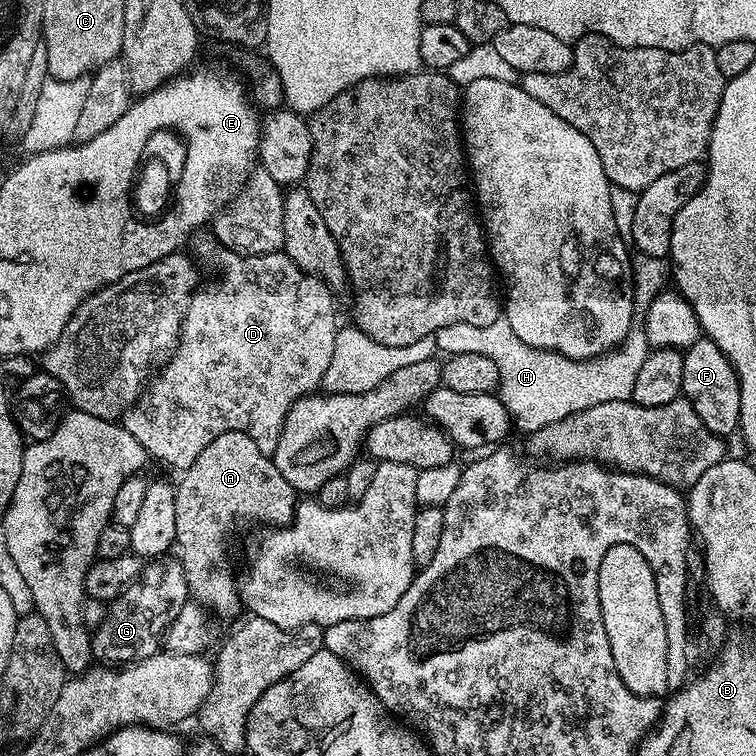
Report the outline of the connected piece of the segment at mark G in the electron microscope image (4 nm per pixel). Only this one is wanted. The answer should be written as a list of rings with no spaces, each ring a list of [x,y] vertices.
[[[165,554],[153,559],[152,564],[141,571],[140,576],[123,594],[116,600],[111,601],[105,610],[102,622],[91,633],[92,654],[95,663],[100,666],[123,666],[126,664],[137,664],[139,660],[145,660],[161,651],[164,642],[164,631],[182,614],[182,606],[186,606],[190,600],[188,595],[188,583],[184,567],[175,555]]]

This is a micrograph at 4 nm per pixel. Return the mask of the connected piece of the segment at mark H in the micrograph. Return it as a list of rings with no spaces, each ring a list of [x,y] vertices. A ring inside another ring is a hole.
[[[506,318],[479,329],[478,336],[478,351],[498,366],[500,400],[511,414],[513,425],[517,429],[525,428],[528,434],[564,420],[575,412],[590,410],[590,406],[630,400],[642,362],[646,362],[646,354],[650,351],[648,337],[643,331],[633,330],[615,350],[605,351],[592,360],[571,360],[558,352],[526,346],[526,342],[510,330],[510,322]]]

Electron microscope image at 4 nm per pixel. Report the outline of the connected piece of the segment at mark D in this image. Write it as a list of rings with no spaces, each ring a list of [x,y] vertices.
[[[213,235],[199,236],[195,237],[195,259],[205,260],[216,271],[216,281],[209,288],[201,287],[192,293],[176,351],[151,377],[146,399],[137,400],[122,417],[124,428],[142,442],[153,461],[161,460],[166,467],[177,470],[194,466],[194,458],[198,458],[218,434],[227,432],[241,432],[254,438],[258,450],[272,457],[292,403],[320,388],[338,331],[333,289],[319,276],[303,272],[285,252],[239,256],[223,248]]]

